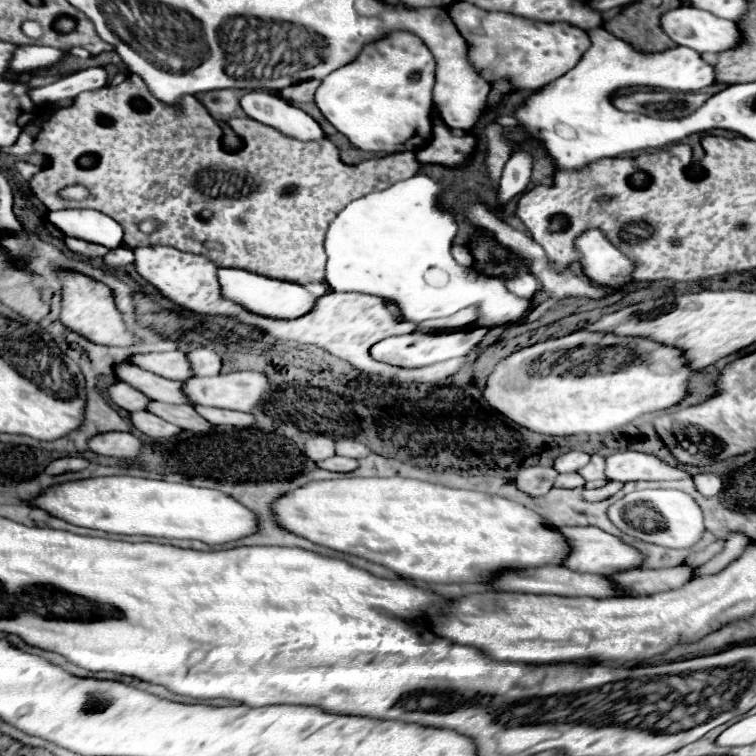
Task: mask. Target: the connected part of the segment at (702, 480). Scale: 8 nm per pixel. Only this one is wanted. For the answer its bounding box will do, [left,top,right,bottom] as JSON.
[693,472,723,496]

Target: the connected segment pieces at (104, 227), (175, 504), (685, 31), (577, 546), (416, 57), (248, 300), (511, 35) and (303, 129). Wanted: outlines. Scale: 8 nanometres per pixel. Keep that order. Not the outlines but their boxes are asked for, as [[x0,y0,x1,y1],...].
[[47,208,123,248],[33,476,259,546],[661,4,743,54],[559,526,643,576],[315,32,435,152],[219,268,315,318],[449,2,589,90],[241,90,323,140]]

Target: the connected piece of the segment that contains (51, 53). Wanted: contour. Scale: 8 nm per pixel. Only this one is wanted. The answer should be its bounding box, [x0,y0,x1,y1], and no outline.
[9,46,65,72]

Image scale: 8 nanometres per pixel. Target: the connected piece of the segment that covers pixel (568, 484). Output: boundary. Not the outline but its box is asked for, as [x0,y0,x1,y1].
[555,474,585,488]

